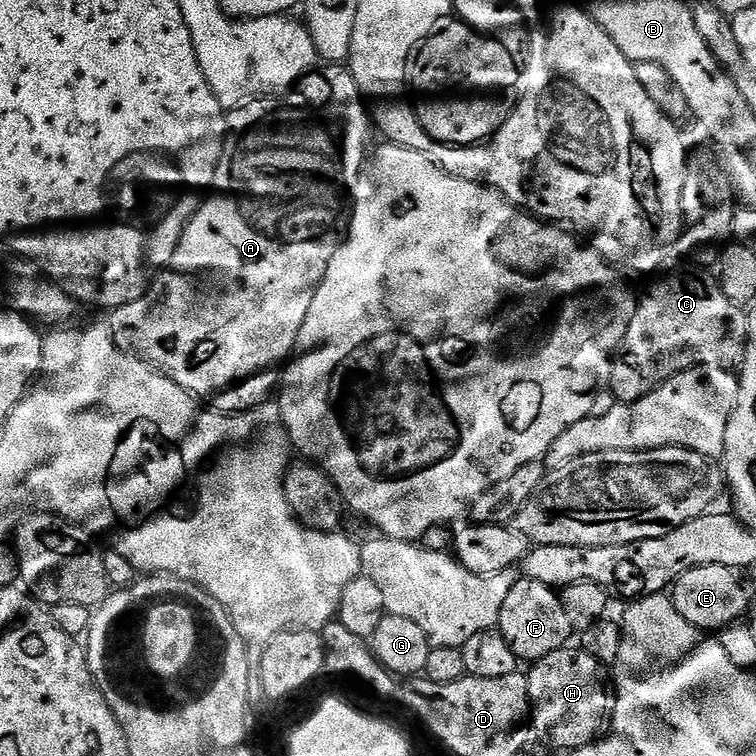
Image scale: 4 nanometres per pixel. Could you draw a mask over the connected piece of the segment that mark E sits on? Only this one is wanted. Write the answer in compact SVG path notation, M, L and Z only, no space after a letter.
M717 564L686 570L686 574L678 577L670 589L678 614L682 614L682 618L686 618L686 622L690 622L695 628L709 634L743 621L748 612L748 588L740 581L740 576L737 569Z

